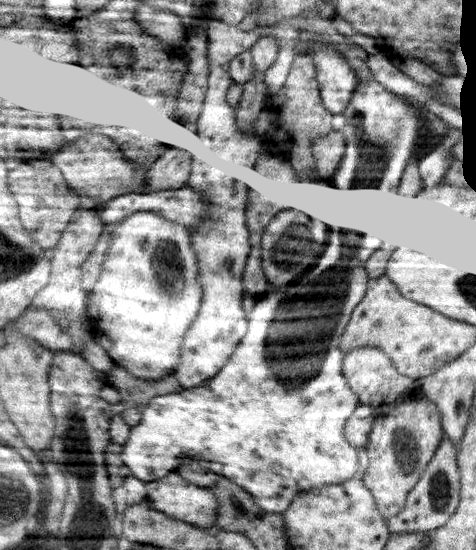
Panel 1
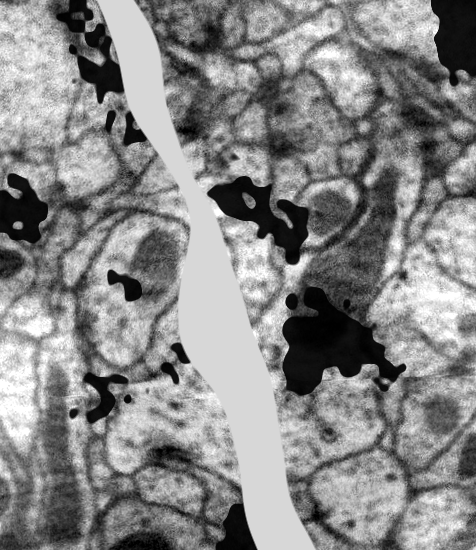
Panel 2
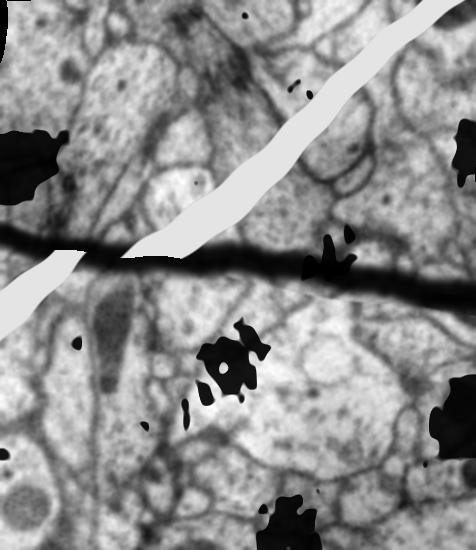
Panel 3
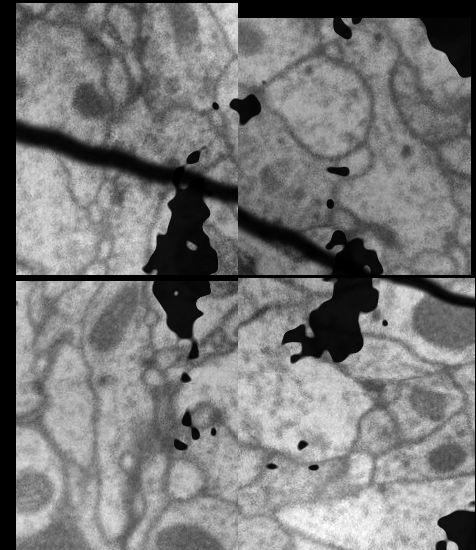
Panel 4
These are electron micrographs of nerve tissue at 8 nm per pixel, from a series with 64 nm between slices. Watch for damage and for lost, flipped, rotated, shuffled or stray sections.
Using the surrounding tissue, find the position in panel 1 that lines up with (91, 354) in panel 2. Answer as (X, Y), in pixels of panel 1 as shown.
(113, 368)

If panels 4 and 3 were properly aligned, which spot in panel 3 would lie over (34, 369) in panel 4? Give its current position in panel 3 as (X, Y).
(42, 357)

